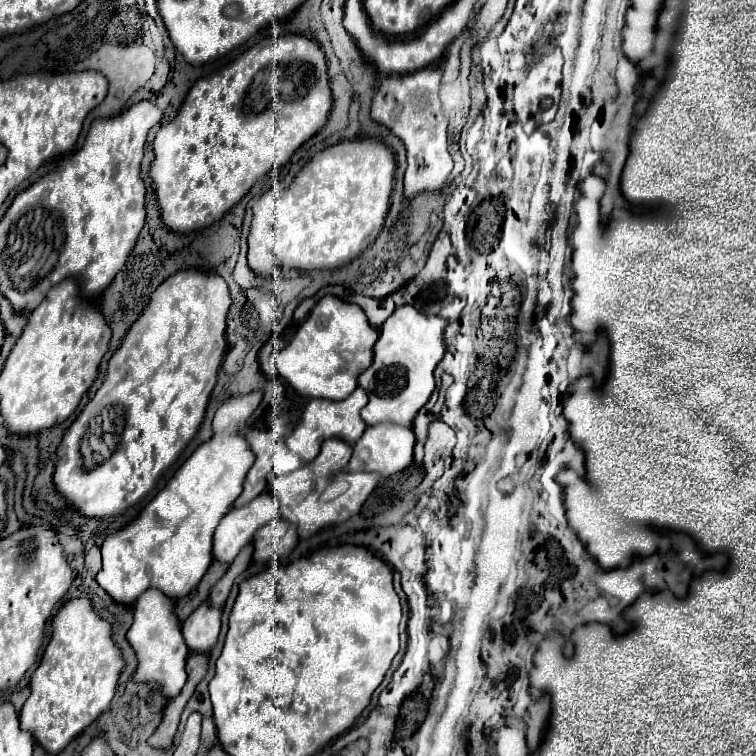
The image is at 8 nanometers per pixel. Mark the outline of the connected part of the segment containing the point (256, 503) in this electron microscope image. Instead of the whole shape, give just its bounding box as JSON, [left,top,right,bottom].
[213,491,279,565]

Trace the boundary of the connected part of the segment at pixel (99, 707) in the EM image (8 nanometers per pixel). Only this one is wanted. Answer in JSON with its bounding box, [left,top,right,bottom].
[21,599,123,753]

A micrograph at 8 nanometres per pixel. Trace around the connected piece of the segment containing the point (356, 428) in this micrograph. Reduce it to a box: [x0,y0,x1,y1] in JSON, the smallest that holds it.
[285,387,367,463]

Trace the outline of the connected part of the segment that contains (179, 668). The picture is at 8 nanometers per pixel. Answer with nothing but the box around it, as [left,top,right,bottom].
[127,589,189,699]

